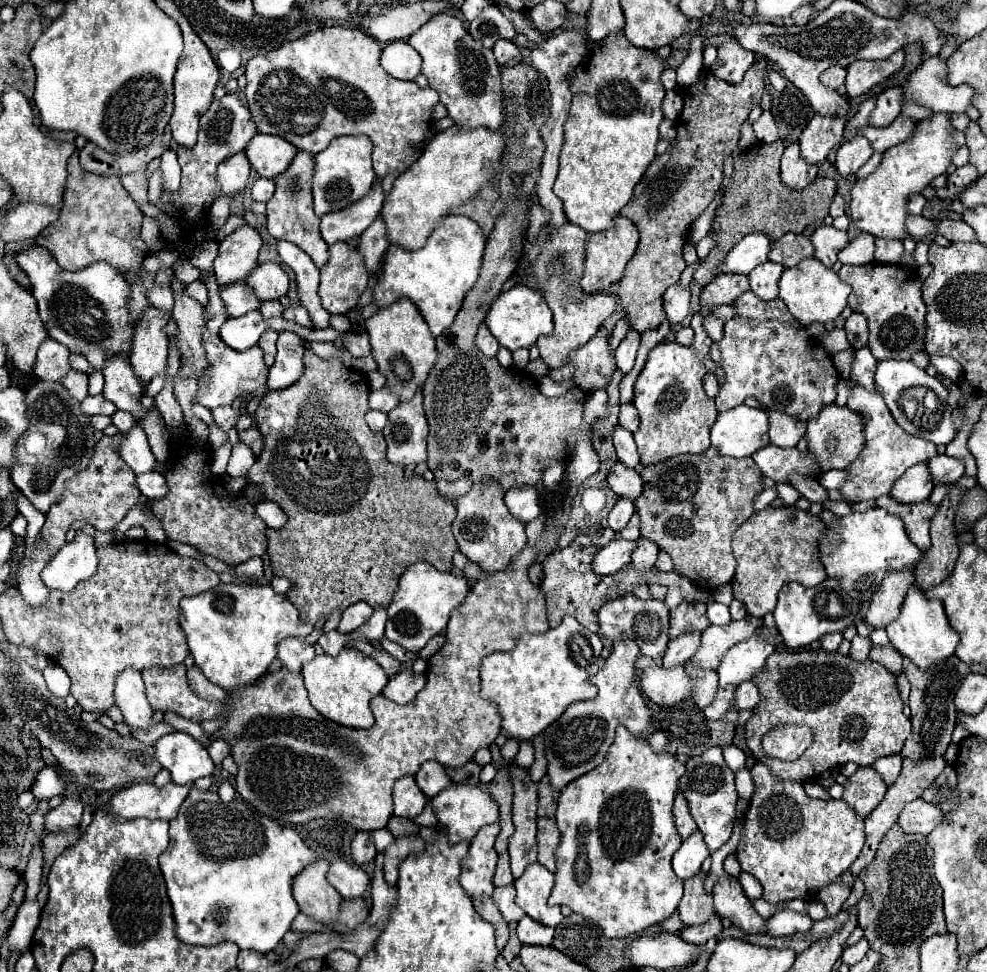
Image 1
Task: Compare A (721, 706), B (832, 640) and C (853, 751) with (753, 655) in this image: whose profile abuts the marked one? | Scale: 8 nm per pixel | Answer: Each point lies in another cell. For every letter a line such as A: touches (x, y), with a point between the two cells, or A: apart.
A: touches (727, 686)
B: apart
C: touches (763, 665)

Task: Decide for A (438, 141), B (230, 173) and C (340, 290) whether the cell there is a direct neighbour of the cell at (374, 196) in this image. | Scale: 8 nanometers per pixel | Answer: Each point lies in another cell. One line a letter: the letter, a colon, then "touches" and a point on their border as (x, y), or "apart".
A: touches (381, 207)
B: apart
C: touches (338, 241)

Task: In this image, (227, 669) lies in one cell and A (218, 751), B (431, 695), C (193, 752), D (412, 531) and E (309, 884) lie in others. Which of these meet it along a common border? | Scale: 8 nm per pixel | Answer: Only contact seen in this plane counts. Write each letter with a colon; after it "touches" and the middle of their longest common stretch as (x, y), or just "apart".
A: apart
B: touches (247, 683)
C: apart
D: touches (293, 604)
E: apart

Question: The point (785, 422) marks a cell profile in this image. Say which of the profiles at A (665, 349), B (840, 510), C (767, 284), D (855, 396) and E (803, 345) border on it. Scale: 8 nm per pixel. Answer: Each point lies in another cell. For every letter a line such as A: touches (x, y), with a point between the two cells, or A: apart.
A: apart
B: apart
C: apart
D: apart
E: touches (786, 413)

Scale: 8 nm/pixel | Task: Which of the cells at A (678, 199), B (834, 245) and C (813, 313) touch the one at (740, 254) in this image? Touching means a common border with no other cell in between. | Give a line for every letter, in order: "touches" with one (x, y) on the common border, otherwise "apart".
A: apart
B: apart
C: apart

